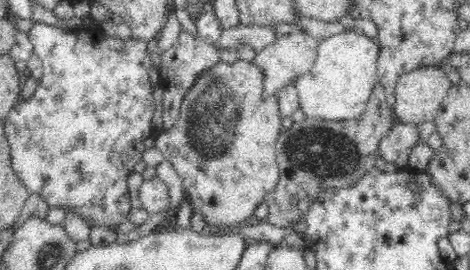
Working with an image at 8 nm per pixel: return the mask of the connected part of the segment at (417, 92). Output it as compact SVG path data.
M443 64L424 65L404 73L395 85L396 121L412 124L414 121L429 121L443 102L452 82Z

